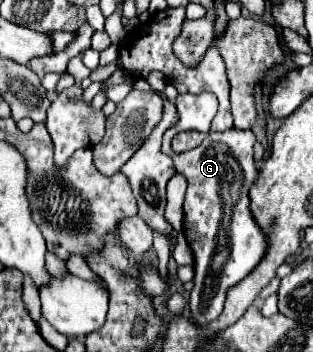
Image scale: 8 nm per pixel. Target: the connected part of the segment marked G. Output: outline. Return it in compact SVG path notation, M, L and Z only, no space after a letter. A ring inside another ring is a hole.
M211 93L203 95L183 95L177 99L179 123L171 127L163 137L163 151L173 159L177 173L187 179L187 193L185 193L185 239L195 257L195 287L191 289L189 309L191 319L205 327L215 321L223 311L225 293L237 281L241 281L265 255L267 243L265 233L255 225L253 215L249 213L249 187L257 177L255 161L253 161L253 131L223 131L211 135L195 149L185 153L175 153L171 149L173 135L187 131L187 129L209 129L211 121L217 113L217 99ZM203 99L209 99L207 103Z

